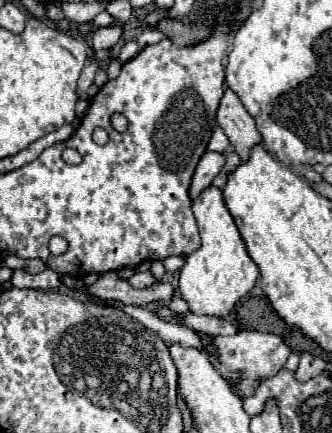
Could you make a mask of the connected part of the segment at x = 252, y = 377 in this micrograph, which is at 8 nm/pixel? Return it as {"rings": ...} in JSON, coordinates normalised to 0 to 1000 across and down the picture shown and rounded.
{"rings":[[[732,762],[702,776],[642,776],[642,785],[648,785],[642,799],[654,804],[654,822],[636,822],[630,831],[672,864],[672,873],[684,873],[684,878],[732,873],[720,882],[720,891],[702,896],[702,905],[720,915],[756,915],[768,882],[780,873],[810,873],[810,868],[834,864],[858,845],[870,818],[877,818],[877,804],[852,790],[852,781],[834,771],[810,771],[810,767]]]}

